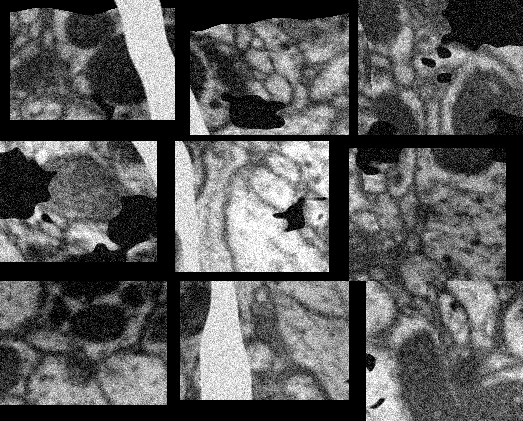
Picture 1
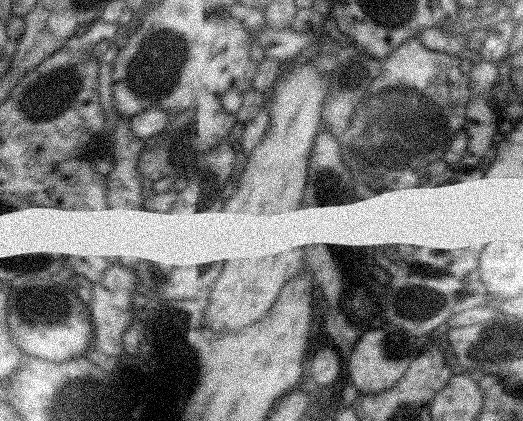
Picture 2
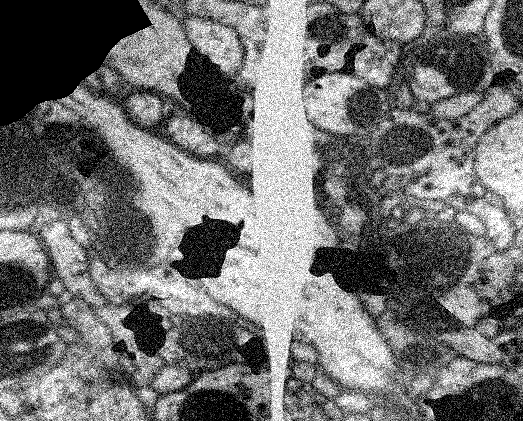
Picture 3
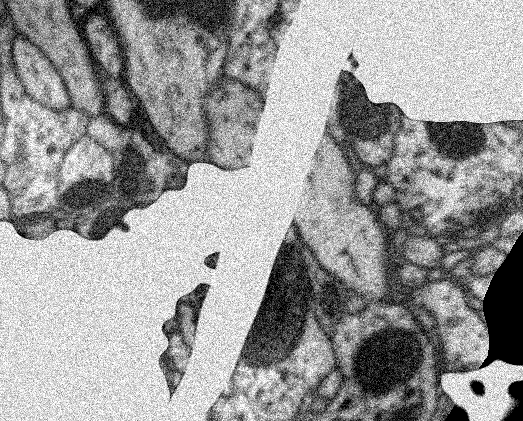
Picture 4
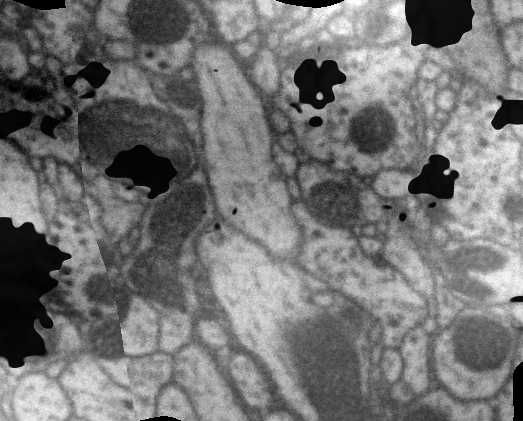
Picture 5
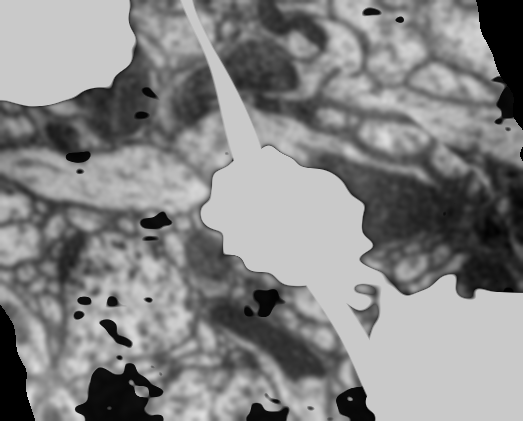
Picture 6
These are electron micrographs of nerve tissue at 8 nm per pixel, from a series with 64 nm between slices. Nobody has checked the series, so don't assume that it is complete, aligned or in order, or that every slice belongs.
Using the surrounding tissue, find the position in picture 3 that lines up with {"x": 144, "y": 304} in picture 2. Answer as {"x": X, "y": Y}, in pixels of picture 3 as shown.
{"x": 113, "y": 272}

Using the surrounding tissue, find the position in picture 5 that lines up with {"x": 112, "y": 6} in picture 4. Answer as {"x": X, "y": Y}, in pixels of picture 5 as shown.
{"x": 284, "y": 397}

